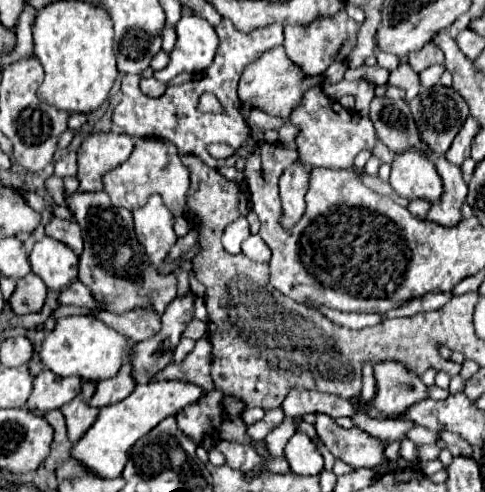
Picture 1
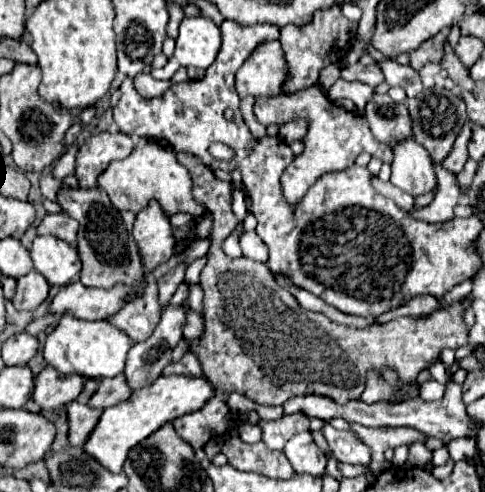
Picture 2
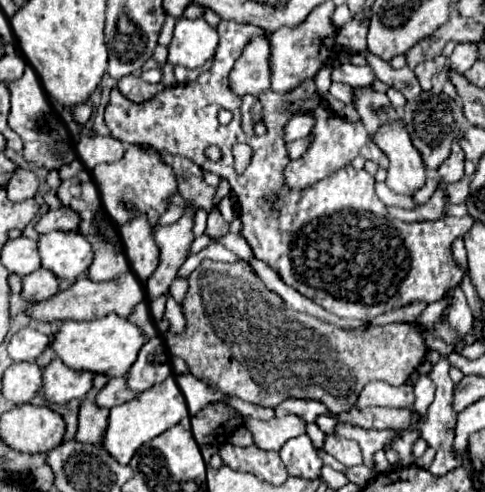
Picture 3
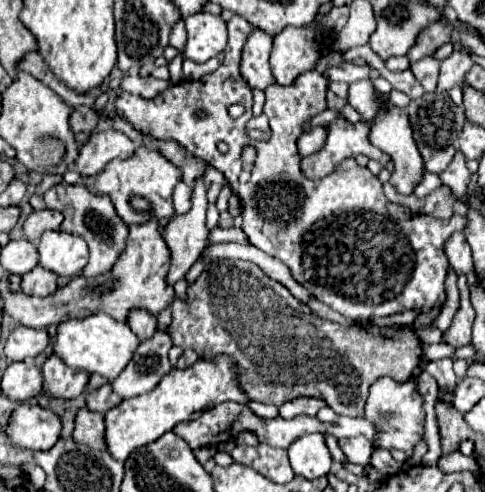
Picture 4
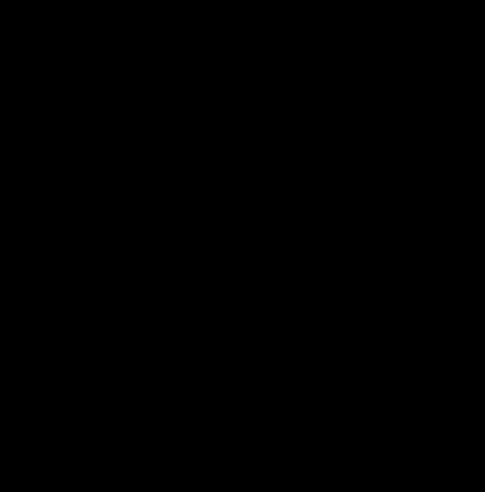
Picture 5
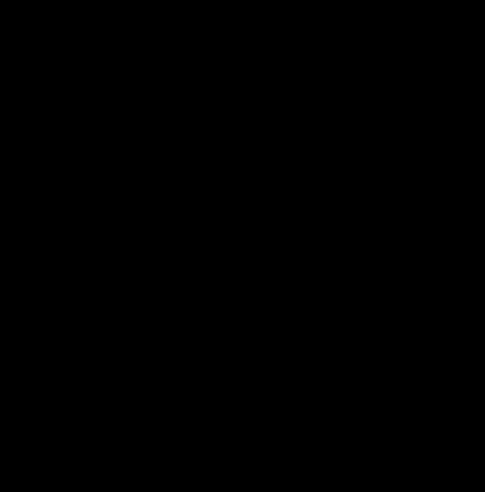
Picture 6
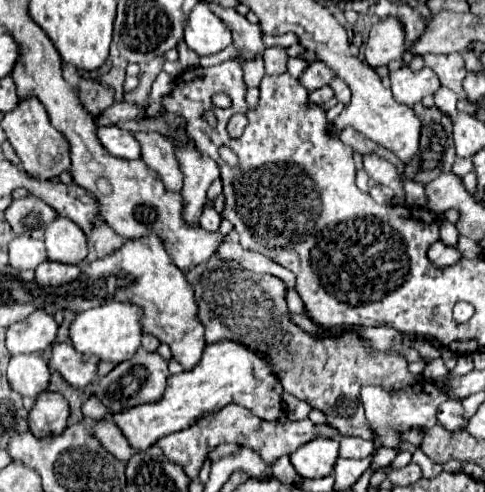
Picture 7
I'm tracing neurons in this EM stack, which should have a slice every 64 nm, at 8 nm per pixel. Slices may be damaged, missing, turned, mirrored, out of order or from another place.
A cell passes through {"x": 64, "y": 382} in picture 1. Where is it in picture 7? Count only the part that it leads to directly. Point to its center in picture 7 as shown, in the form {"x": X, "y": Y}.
{"x": 79, "y": 372}

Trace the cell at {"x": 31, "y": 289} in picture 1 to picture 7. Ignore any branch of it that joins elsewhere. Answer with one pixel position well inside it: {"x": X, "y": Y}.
{"x": 49, "y": 274}

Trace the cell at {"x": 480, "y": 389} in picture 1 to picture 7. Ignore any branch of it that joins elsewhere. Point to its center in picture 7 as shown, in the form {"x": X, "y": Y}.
{"x": 451, "y": 414}

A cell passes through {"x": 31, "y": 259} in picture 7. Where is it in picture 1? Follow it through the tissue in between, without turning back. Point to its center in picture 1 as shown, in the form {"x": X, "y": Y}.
{"x": 11, "y": 256}

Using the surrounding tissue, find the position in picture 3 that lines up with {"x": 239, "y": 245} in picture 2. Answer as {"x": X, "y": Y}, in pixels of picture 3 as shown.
{"x": 228, "y": 249}

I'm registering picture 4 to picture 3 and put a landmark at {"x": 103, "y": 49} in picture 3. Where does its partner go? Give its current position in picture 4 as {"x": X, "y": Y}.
{"x": 113, "y": 45}

